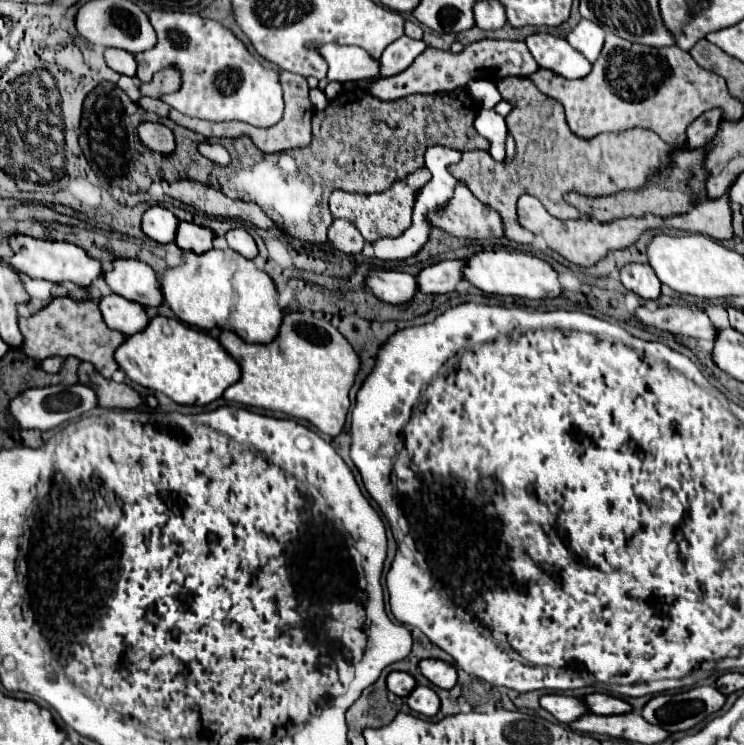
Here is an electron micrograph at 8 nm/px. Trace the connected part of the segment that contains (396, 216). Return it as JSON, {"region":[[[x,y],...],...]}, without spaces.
{"region":[[[420,169],[418,173],[406,177],[406,181],[396,181],[388,191],[374,195],[352,195],[344,191],[334,191],[330,197],[330,211],[338,219],[350,219],[366,241],[378,241],[384,237],[400,237],[412,225],[412,209],[416,203],[418,191],[428,183],[428,169]]]}

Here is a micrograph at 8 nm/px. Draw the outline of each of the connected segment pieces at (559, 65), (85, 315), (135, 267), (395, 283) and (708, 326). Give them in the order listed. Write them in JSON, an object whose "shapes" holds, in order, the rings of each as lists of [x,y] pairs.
{"shapes":[[[[536,33],[526,39],[526,45],[540,69],[554,71],[564,79],[586,77],[592,69],[592,65],[578,51],[574,51],[566,39]]],[[[58,297],[30,319],[20,319],[20,331],[24,335],[22,345],[30,359],[44,361],[48,357],[76,357],[80,361],[90,361],[106,379],[110,379],[118,369],[118,363],[114,361],[114,351],[126,339],[122,333],[108,329],[94,301],[76,303],[68,297]]],[[[136,259],[114,261],[114,269],[106,271],[104,279],[114,293],[126,297],[128,301],[146,307],[158,307],[164,303],[156,271],[142,261]]],[[[370,271],[364,285],[374,297],[392,305],[406,303],[416,293],[416,277],[402,271]]],[[[638,307],[636,317],[650,327],[670,331],[674,335],[686,335],[696,339],[714,341],[718,329],[710,321],[710,317],[700,309],[686,309],[686,307],[658,307],[650,311],[648,307]]]]}

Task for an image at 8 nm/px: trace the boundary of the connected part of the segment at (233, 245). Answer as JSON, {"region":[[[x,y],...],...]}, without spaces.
{"region":[[[232,229],[232,231],[228,231],[226,233],[226,241],[228,241],[230,249],[234,249],[240,255],[244,255],[246,259],[254,259],[258,255],[254,239],[244,229]]]}

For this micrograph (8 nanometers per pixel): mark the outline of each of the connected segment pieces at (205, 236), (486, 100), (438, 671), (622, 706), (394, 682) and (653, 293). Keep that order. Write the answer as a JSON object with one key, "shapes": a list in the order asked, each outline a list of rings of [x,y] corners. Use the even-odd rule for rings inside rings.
{"shapes":[[[[182,221],[178,225],[176,241],[174,243],[182,251],[192,251],[196,255],[202,255],[202,253],[206,253],[206,251],[212,249],[212,239],[214,239],[214,233],[210,229]]],[[[486,79],[470,81],[470,83],[468,83],[468,89],[470,89],[472,97],[474,97],[484,109],[494,109],[496,103],[502,101],[502,95],[500,95],[500,91],[496,89],[496,85],[490,83],[490,81],[486,81]]],[[[424,659],[420,661],[420,671],[426,679],[430,679],[440,689],[452,689],[458,681],[458,671],[454,665],[440,659]]],[[[594,693],[588,695],[586,701],[590,701],[590,711],[598,715],[618,715],[618,713],[630,713],[632,705],[626,703],[620,697],[606,695],[606,693]]],[[[394,671],[388,675],[388,689],[398,697],[408,697],[414,687],[416,687],[416,681],[410,673]]],[[[630,263],[622,267],[620,281],[628,291],[640,295],[642,299],[658,299],[660,295],[662,283],[654,277],[654,271],[650,271],[646,263]]]]}

